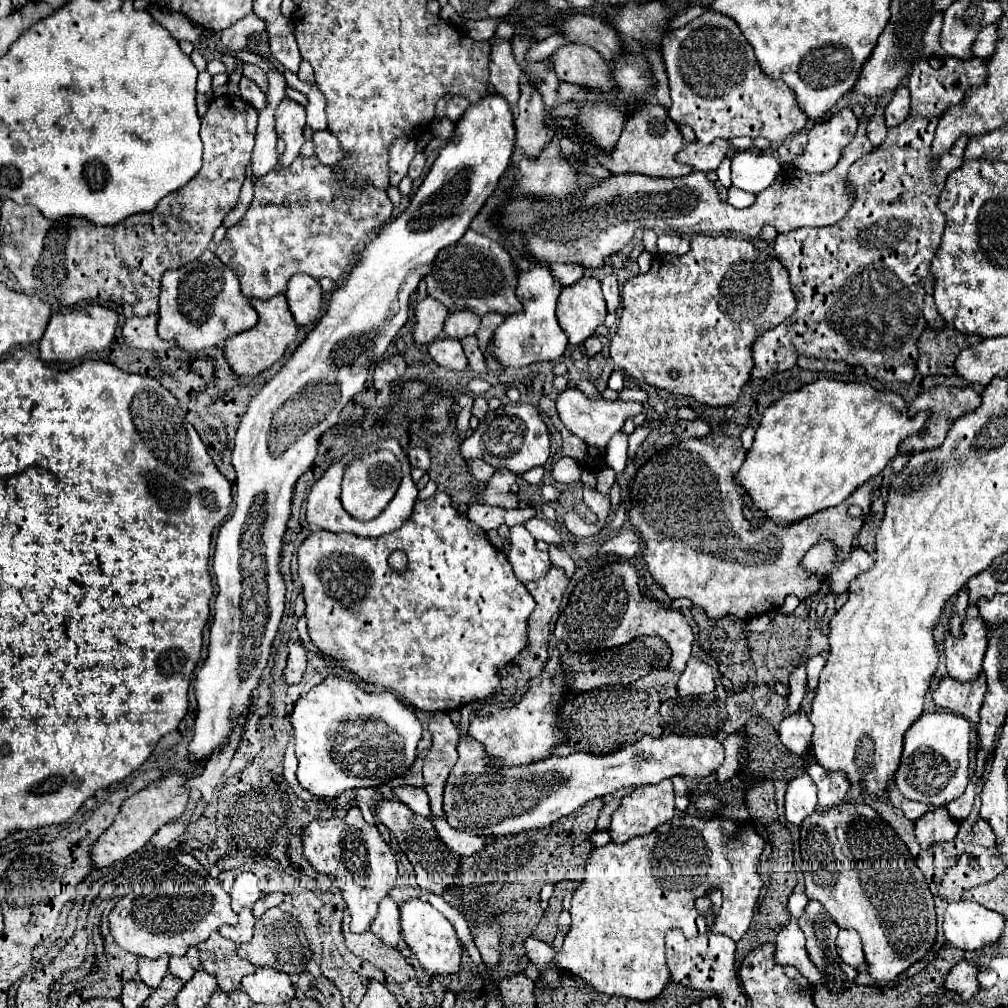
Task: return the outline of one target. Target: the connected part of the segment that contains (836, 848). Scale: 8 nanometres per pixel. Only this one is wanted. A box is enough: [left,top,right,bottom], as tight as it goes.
[801,804,937,984]

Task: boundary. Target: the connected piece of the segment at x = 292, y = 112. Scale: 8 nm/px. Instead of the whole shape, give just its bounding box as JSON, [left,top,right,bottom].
[275,98,305,166]

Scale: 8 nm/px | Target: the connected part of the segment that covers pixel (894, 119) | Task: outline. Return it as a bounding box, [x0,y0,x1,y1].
[885,86,909,128]

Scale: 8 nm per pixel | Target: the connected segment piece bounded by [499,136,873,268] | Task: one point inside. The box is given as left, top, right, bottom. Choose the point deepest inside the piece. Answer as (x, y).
(587, 230)

